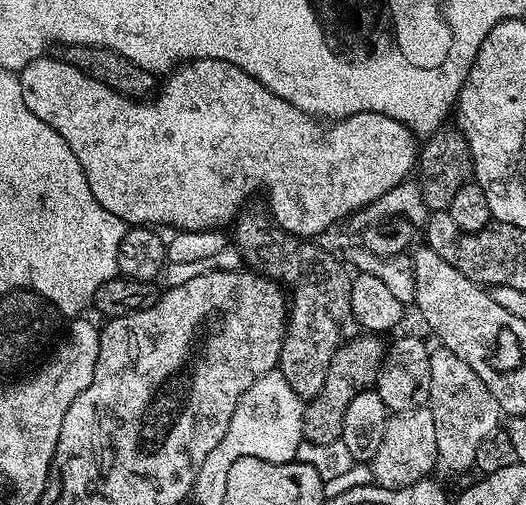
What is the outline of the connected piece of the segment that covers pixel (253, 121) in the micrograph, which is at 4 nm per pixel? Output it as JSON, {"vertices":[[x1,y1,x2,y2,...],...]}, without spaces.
{"vertices":[[51,55,34,59,25,69,19,70,18,80,22,87,22,99,25,101,26,107,30,107,30,111,34,111,34,115,38,115,38,119,42,119,42,123,54,127,54,131,58,131,58,135,62,135,62,139,66,139,70,151,74,151,78,163,82,163,86,183,90,183,90,191,94,191,94,199,98,199,98,203,102,203,102,207,106,207,106,211,110,211,110,215,118,215,118,219,122,219,125,226,128,227,173,225,176,229,189,229,189,234,192,235,197,233,199,229,219,230,227,221,228,224,235,222,238,214,245,208,244,200,255,189,260,189,265,185,268,188,268,205,272,208,271,220,281,229,285,229,286,232,292,233,296,237,316,239,319,238,319,233,326,232,331,225,336,224,343,217,351,218,357,210,369,206,380,196,386,195,392,188,409,180,418,165,418,138,398,119,390,119,390,115,382,115,381,113,359,113,333,120,331,123,325,124,328,126,323,129,320,126,323,124,317,118,302,112,298,107,294,107,294,103,286,103,286,99,274,95,274,91,262,87,262,83,258,83,258,79,246,75,246,71,242,71,242,67,234,67,234,63,226,63,222,59,198,59,197,61,183,62,163,78,158,92,151,100,124,97,118,91,106,87,106,83,98,83,98,79,94,79,83,69,74,67,71,60,59,61,58,58,51,57]]}

